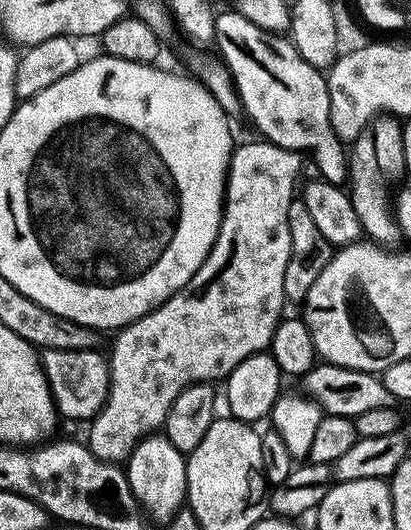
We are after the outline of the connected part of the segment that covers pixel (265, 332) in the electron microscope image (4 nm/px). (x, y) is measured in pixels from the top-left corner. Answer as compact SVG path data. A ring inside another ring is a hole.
M259 139L259 142L251 141L247 145L238 144L234 148L233 158L229 161L229 175L225 183L225 208L221 214L219 235L215 239L207 259L201 264L199 271L195 271L192 279L178 293L171 295L171 299L167 299L159 308L144 313L138 321L131 322L116 334L117 342L113 345L113 354L110 352L107 357L109 362L109 398L104 408L97 413L96 417L92 418L91 424L88 426L90 429L87 444L98 460L108 463L128 462L129 456L133 454L137 445L145 437L156 434L164 426L167 415L171 411L171 403L175 403L175 399L187 386L213 383L216 382L216 377L221 377L220 379L228 378L229 373L235 371L235 367L239 367L239 363L243 363L243 359L247 359L256 353L266 352L272 346L277 324L283 320L281 308L286 308L287 305L285 292L283 291L283 271L287 271L287 259L291 259L289 208L295 199L293 176L296 173L298 176L302 169L303 157L300 152L292 149L281 149L279 146L268 143L263 139Z

